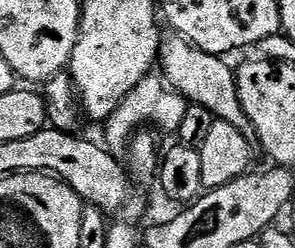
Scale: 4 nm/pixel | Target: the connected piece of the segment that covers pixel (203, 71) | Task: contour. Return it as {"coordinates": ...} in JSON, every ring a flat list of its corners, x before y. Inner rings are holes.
{"coordinates":[[165,37,161,41,158,57,159,69,168,70,168,74,166,73,168,85,178,91,183,98,187,98,189,103,206,107,219,121,234,124,234,128,238,128,246,135,251,135,252,125,238,96,235,69,231,65,228,67,223,57,202,52,187,38,171,37]]}

